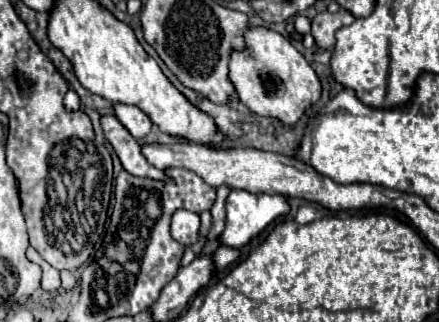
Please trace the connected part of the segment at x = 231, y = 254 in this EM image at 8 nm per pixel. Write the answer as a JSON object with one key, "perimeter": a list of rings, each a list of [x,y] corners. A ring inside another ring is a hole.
{"perimeter":[[[220,247],[220,249],[214,253],[214,265],[216,265],[218,271],[222,271],[222,269],[226,269],[230,263],[234,263],[238,257],[240,257],[240,249]]]}

